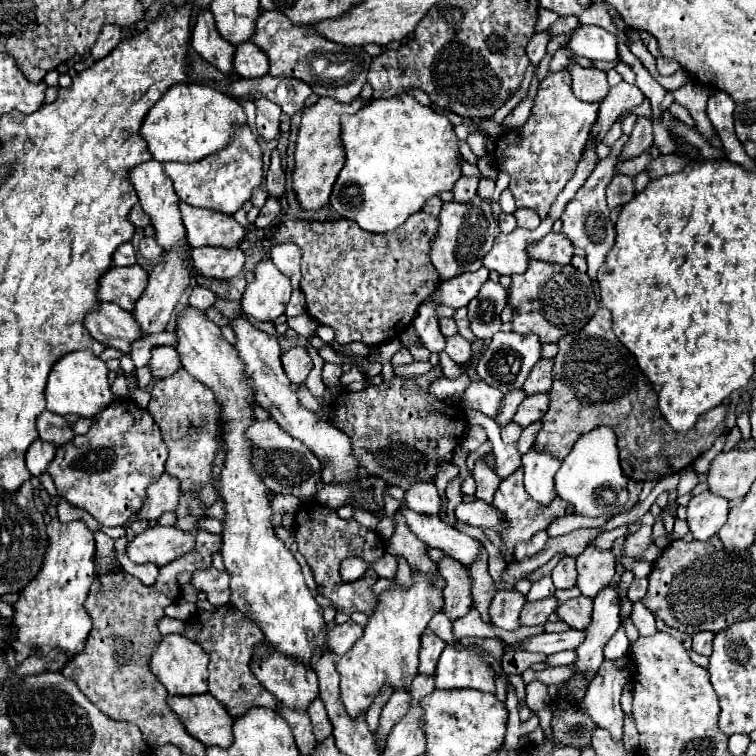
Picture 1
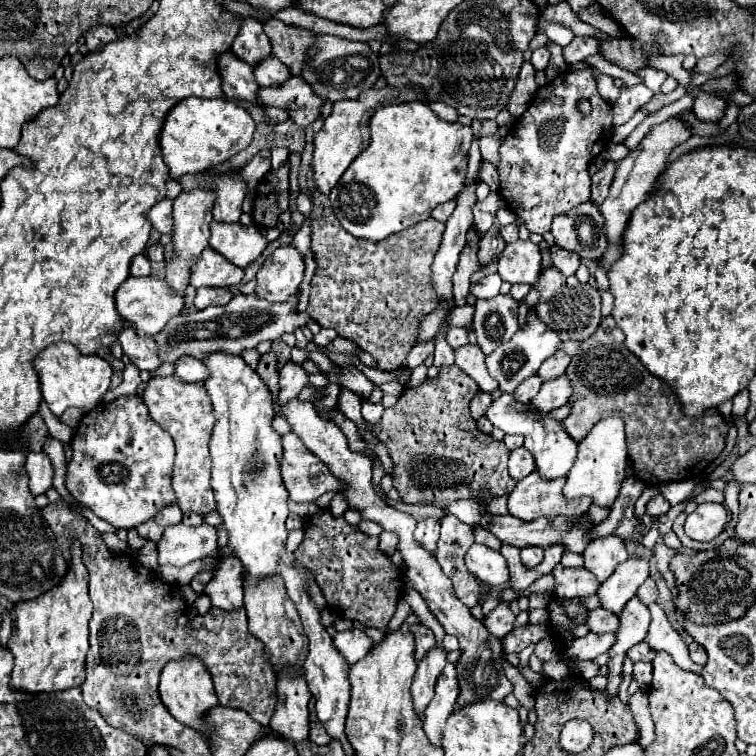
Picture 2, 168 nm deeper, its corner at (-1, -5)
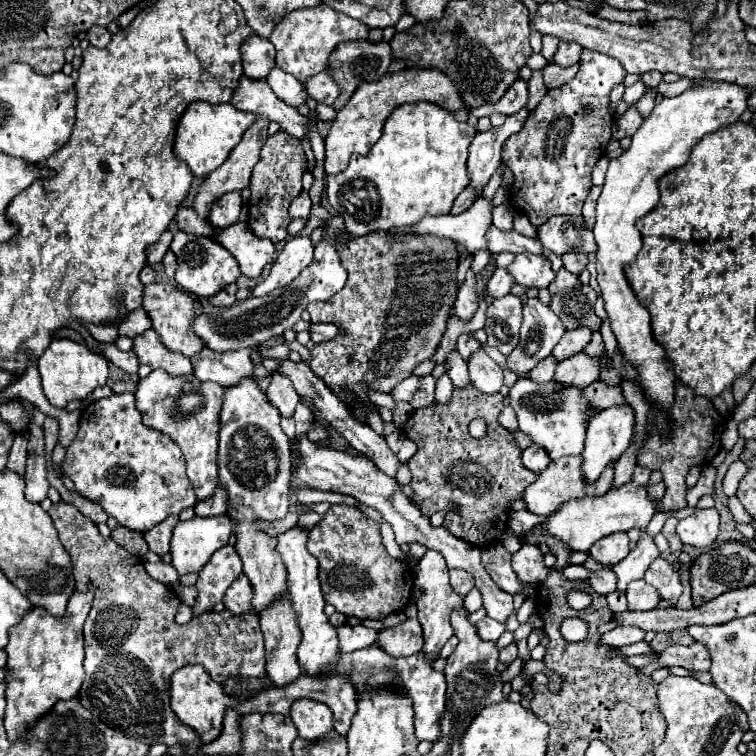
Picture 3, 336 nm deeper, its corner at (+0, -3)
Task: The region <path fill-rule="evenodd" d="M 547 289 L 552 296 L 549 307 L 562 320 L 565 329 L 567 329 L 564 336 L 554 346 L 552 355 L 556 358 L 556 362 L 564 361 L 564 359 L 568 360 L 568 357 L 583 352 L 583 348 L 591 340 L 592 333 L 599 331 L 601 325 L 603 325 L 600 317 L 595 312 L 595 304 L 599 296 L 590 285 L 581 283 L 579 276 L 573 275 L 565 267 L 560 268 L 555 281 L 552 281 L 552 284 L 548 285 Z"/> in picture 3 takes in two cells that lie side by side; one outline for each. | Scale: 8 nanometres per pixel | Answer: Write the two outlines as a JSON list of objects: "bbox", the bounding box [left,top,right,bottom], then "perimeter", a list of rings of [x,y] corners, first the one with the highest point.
[{"bbox":[547,267,603,332],"perimeter":[[[562,267],[547,289],[552,296],[549,307],[562,320],[565,329],[587,327],[593,332],[600,330],[603,322],[595,312],[598,293],[590,285],[581,283],[579,276]]]},{"bbox":[552,327,593,362],"perimeter":[[[578,327],[564,332],[564,336],[552,350],[552,355],[556,358],[556,362],[564,361],[564,359],[568,360],[568,357],[583,352],[583,348],[591,340],[592,333],[593,331],[587,329],[587,327]]]}]

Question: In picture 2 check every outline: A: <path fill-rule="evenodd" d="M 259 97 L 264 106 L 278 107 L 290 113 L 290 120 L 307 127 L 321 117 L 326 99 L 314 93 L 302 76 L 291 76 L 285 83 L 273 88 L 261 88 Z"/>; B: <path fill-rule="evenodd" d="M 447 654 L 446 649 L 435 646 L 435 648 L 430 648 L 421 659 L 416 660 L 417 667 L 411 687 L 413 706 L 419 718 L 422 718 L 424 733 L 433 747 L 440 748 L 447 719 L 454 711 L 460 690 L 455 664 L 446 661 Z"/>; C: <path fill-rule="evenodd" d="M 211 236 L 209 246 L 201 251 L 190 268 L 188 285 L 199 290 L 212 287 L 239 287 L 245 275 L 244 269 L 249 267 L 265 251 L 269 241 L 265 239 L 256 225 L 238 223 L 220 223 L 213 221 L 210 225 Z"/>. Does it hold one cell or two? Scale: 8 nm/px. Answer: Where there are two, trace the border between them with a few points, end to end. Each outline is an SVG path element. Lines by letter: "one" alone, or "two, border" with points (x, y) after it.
A: one
B: two, border (448, 662), (436, 679), (433, 696), (426, 705), (422, 717)
C: two, border (209, 246), (226, 258), (243, 269)

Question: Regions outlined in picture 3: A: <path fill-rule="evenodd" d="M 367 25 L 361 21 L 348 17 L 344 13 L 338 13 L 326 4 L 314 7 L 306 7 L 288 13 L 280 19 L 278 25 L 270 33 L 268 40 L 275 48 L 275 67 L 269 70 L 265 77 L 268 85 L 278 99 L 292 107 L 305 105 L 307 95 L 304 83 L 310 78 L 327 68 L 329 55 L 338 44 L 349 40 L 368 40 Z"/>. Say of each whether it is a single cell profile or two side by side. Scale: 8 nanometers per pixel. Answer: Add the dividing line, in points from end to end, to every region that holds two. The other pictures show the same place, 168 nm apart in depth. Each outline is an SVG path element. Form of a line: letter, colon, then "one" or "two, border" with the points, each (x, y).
A: two, border (275, 66), (277, 65), (285, 72), (289, 72), (302, 84)

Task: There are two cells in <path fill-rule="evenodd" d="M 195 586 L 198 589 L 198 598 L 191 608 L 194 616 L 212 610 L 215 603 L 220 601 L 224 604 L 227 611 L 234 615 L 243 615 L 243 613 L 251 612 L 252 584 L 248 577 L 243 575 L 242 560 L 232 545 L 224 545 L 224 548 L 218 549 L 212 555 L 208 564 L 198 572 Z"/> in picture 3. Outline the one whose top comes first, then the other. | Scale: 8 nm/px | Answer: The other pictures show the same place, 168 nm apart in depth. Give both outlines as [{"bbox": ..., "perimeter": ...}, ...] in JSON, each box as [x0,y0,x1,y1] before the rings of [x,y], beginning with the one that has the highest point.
[{"bbox":[191,544,243,615],"perimeter":[[[227,544],[224,548],[218,549],[208,564],[198,572],[195,583],[198,598],[191,608],[193,615],[212,610],[240,574],[243,574],[243,564],[235,547]]]},{"bbox":[221,574,252,615],"perimeter":[[[240,574],[232,585],[228,587],[227,593],[223,595],[221,602],[230,613],[243,615],[243,613],[251,612],[252,596],[252,584],[248,577]]]}]

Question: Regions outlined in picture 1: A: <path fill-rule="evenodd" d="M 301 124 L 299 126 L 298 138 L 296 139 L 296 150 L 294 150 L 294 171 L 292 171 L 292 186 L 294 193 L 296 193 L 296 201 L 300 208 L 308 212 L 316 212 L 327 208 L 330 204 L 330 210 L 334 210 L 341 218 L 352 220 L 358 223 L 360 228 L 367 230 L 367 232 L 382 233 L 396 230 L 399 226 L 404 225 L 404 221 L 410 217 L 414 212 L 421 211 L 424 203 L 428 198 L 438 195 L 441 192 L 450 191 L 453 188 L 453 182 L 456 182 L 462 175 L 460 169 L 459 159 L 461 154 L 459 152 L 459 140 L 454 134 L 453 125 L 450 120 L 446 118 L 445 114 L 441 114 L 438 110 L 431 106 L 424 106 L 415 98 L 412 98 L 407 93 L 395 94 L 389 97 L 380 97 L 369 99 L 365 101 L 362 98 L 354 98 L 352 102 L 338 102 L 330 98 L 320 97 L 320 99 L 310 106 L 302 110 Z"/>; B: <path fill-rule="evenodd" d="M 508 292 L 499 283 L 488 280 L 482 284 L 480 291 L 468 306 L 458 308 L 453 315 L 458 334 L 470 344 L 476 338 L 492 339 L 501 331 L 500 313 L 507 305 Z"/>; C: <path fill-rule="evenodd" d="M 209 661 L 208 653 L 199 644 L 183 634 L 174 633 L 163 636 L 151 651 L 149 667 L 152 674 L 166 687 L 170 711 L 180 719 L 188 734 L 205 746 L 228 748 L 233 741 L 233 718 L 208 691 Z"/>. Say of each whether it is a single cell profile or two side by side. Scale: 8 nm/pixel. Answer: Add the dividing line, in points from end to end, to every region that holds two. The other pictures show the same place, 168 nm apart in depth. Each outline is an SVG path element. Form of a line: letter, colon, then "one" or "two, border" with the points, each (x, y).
A: two, border (367, 103), (340, 119), (339, 135), (344, 160), (329, 195), (329, 203)
B: two, border (467, 306), (466, 314), (469, 321), (469, 329), (476, 337)
C: two, border (207, 691), (199, 694), (169, 696)

